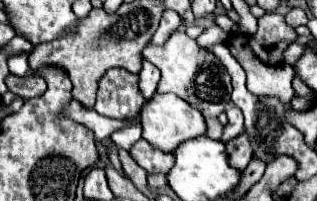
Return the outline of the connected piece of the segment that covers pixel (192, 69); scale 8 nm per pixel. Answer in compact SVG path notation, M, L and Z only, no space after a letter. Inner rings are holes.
M177 29L163 45L147 45L143 49L143 59L153 63L161 71L161 81L157 85L157 93L175 93L185 99L193 109L197 109L203 117L217 117L231 103L231 77L227 69L217 61L217 57L201 47L195 39L187 37L183 29Z

